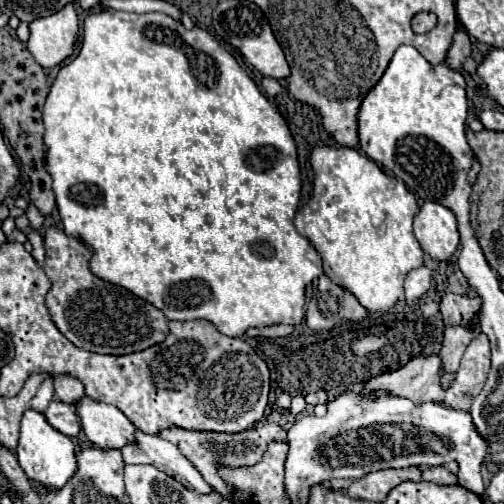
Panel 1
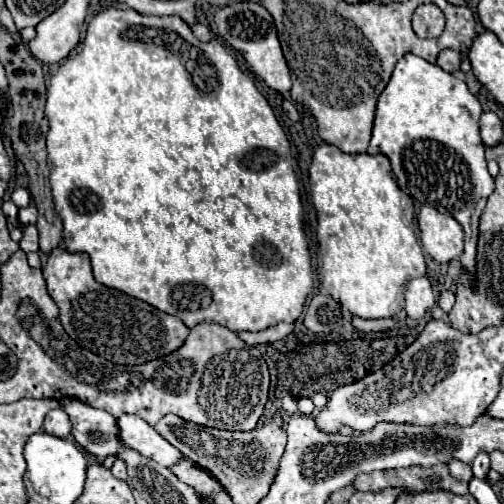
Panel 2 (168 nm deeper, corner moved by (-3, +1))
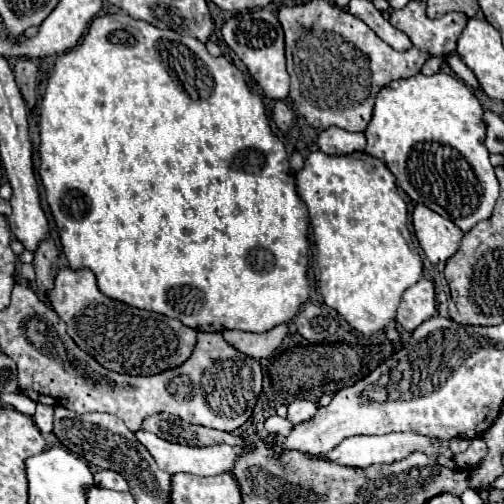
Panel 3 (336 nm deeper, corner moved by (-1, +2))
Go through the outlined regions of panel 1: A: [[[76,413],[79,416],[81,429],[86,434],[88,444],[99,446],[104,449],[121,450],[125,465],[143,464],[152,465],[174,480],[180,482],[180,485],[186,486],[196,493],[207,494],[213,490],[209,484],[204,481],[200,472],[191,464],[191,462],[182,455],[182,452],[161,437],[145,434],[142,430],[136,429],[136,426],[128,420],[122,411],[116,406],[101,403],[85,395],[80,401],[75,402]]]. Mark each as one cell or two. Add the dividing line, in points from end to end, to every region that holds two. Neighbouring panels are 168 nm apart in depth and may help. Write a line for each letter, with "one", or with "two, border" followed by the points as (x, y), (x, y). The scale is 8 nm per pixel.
A: two, border (137, 429), (134, 432), (134, 438), (120, 449)

